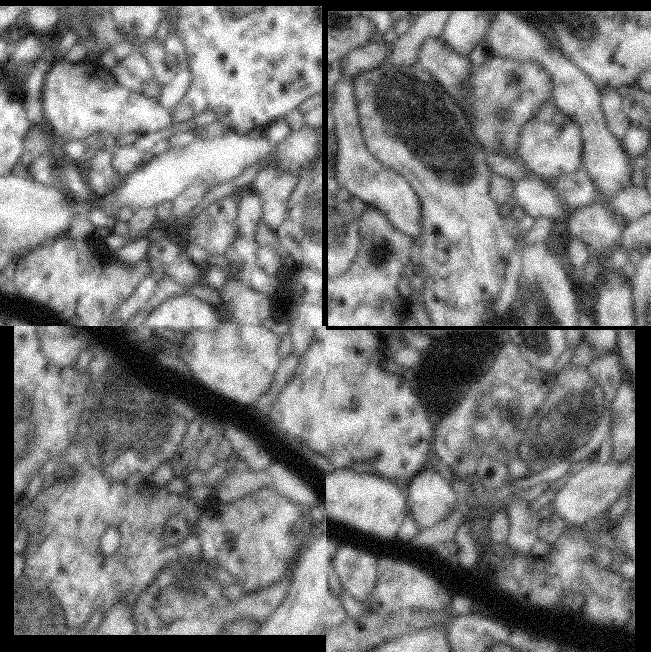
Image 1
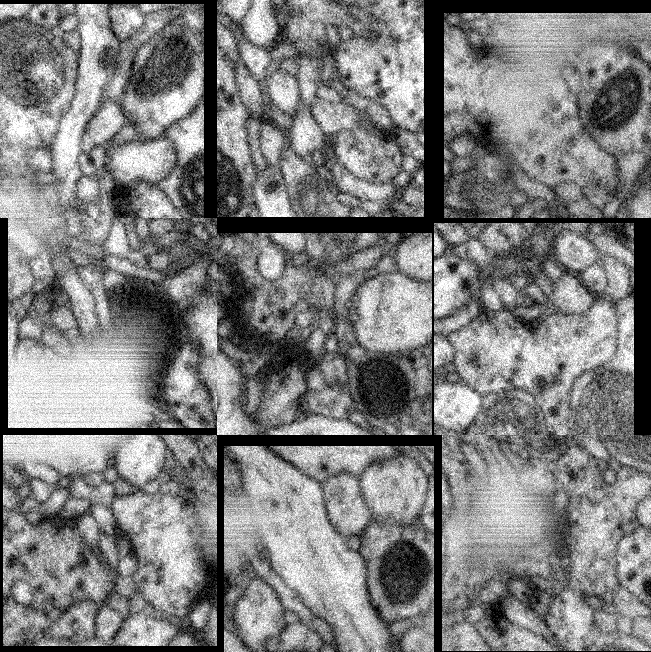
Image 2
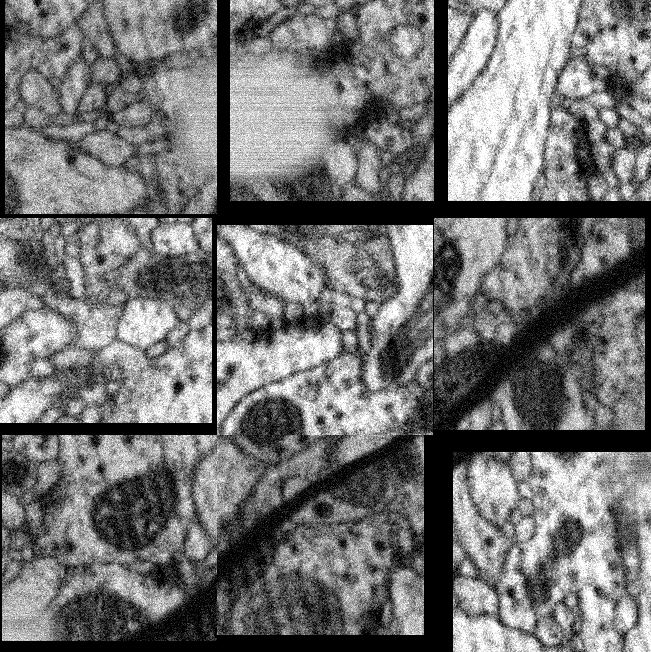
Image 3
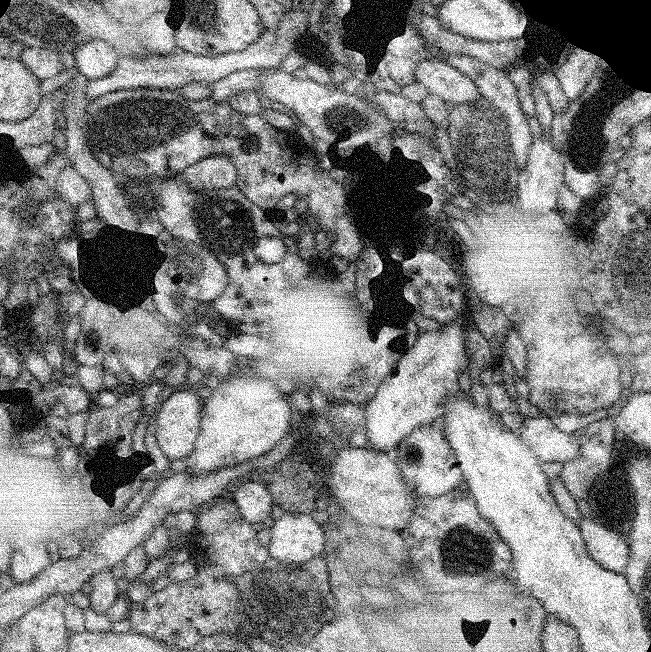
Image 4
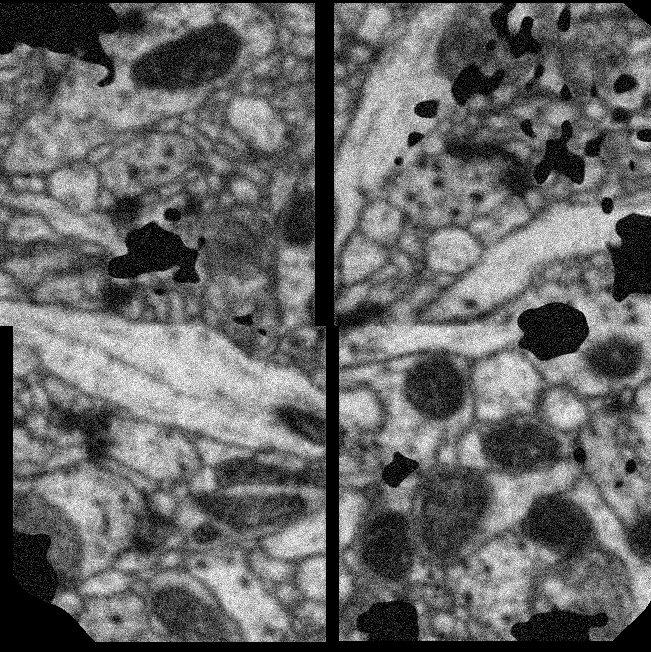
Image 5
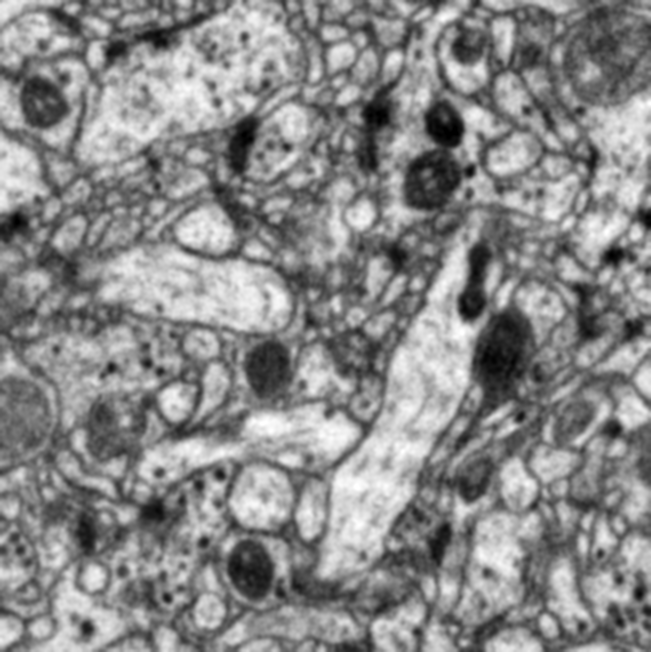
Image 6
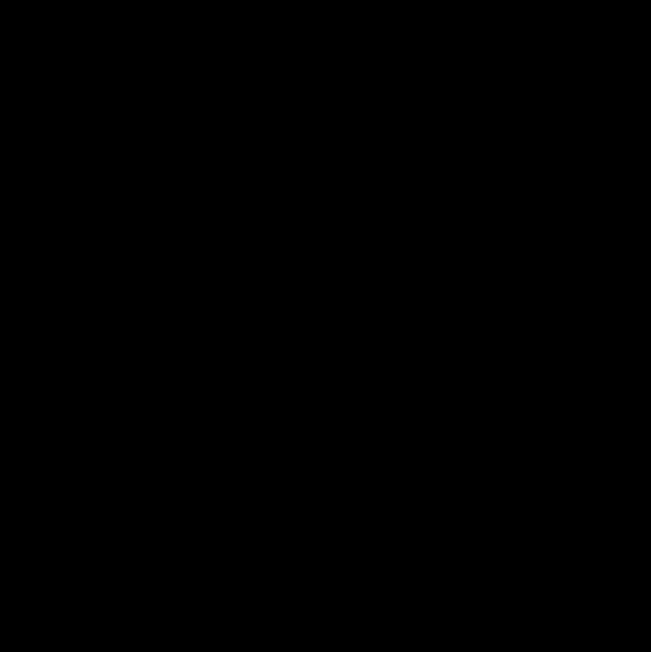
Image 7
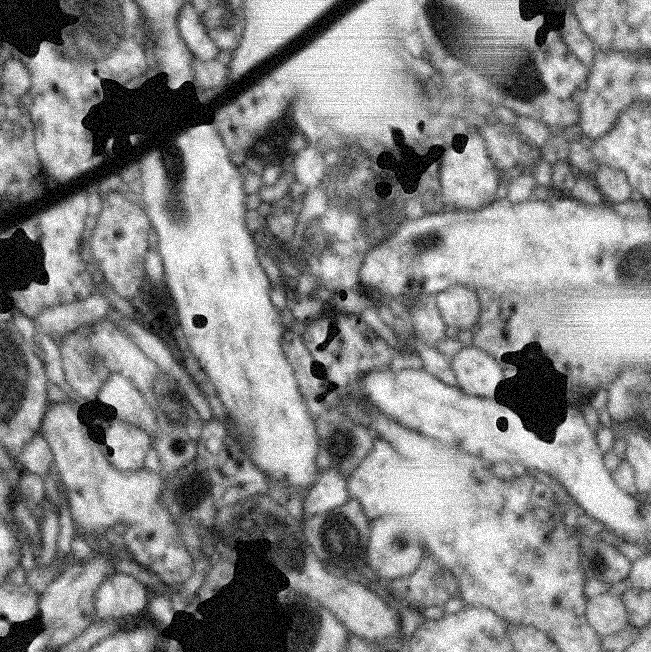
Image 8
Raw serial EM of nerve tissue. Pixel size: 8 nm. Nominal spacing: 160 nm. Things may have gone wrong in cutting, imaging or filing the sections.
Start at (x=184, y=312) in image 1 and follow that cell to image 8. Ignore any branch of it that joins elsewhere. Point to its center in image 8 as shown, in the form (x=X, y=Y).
(x=468, y=181)

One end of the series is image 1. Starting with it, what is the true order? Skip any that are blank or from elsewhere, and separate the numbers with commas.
1, 4, 2, 6, 8, 5, 3

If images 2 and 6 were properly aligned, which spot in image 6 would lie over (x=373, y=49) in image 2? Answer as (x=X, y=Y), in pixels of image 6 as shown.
(x=266, y=50)

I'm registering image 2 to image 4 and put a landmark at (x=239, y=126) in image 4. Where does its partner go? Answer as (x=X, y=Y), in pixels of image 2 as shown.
(x=115, y=161)

